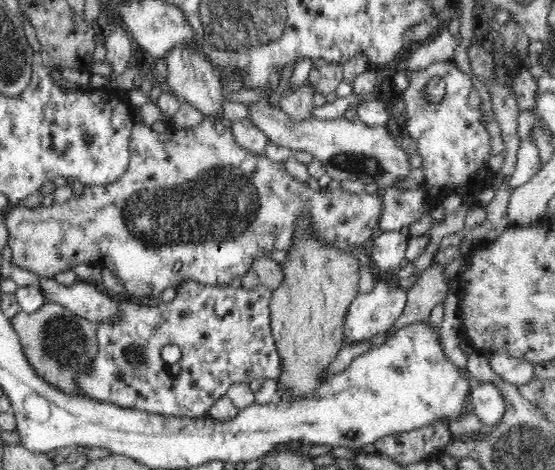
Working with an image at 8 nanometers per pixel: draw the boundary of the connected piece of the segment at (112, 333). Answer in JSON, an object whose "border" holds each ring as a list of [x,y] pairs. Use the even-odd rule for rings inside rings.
{"border":[[[188,280],[176,285],[175,291],[176,297],[167,303],[161,300],[161,295],[156,299],[157,305],[138,305],[130,299],[117,303],[117,318],[97,325],[99,354],[88,368],[78,371],[72,383],[80,396],[150,415],[198,419],[209,416],[210,409],[226,395],[231,385],[250,383],[257,378],[277,380],[281,377],[283,357],[271,331],[270,288],[262,284],[253,289],[207,286]],[[168,345],[180,348],[180,361],[174,366],[165,363],[161,357],[161,351]],[[138,375],[150,375],[150,385],[128,385],[128,381]]]}

